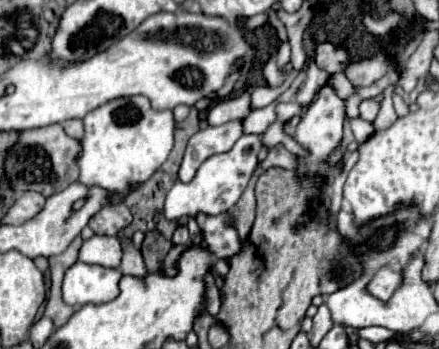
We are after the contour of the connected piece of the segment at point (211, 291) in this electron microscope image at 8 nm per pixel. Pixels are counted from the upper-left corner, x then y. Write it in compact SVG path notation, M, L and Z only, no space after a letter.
M208 274L206 280L208 280L208 282L206 282L206 309L207 312L210 312L210 316L216 316L218 310L220 310L221 300L218 286L216 286L216 282L214 282L214 274Z

